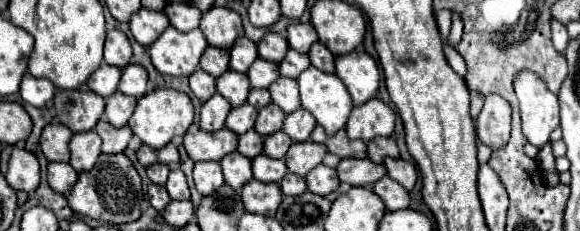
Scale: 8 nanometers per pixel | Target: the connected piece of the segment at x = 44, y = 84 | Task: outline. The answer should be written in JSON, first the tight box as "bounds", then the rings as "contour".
{"bounds":[20,74,56,108],"contour":[[[24,74],[22,78],[22,84],[20,84],[20,96],[24,98],[24,102],[36,106],[36,108],[42,108],[46,106],[46,102],[50,102],[54,98],[54,92],[56,88],[52,86],[52,82],[48,80],[40,80],[40,78],[34,78],[32,74]]]}

